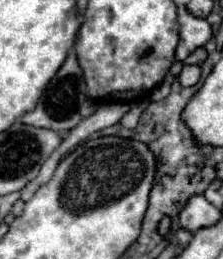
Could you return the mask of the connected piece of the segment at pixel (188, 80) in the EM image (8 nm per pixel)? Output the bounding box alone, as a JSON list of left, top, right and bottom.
[179,65,201,87]

